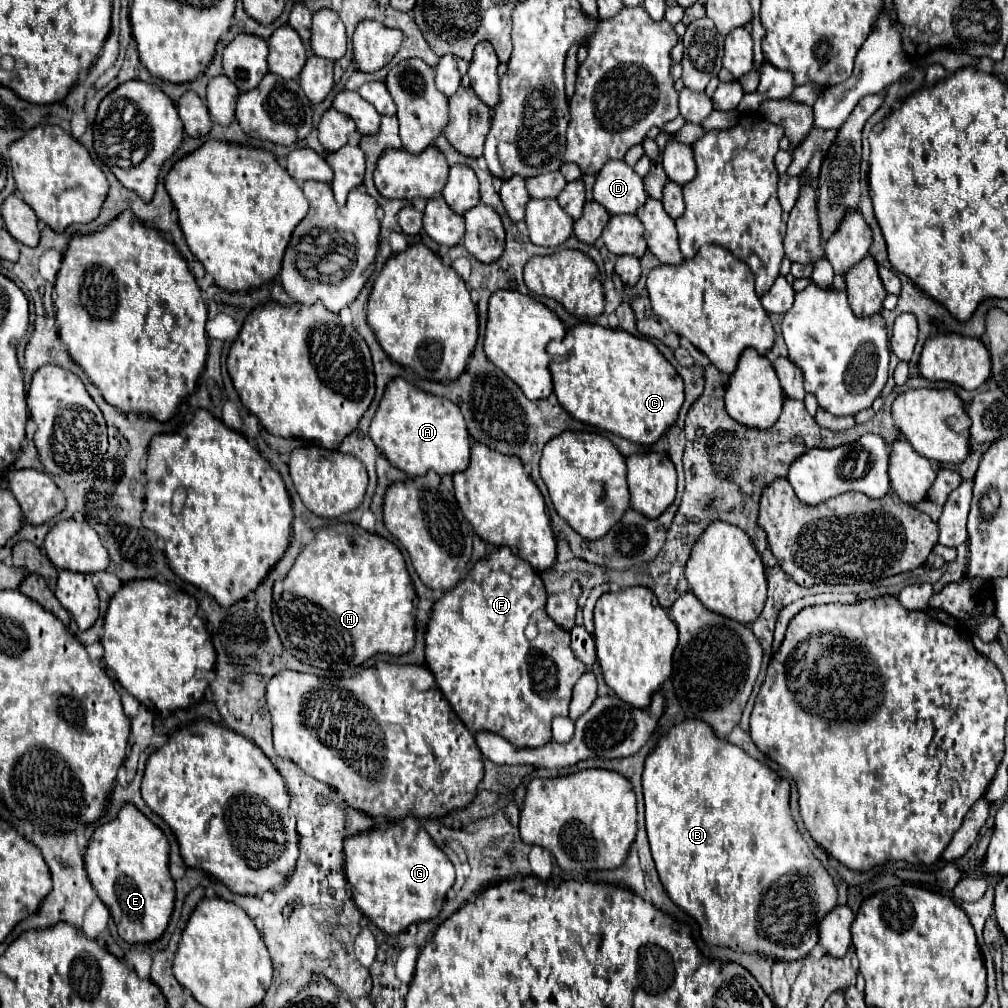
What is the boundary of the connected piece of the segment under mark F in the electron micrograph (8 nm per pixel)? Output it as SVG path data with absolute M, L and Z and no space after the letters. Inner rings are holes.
M498 548L494 554L490 554L488 558L482 558L474 564L474 568L468 572L468 576L464 580L460 580L450 592L446 592L434 606L430 612L430 620L426 626L426 666L430 668L430 672L434 674L442 694L446 696L446 700L452 704L452 708L456 710L456 714L460 716L460 720L464 720L466 728L470 732L476 730L490 730L494 734L500 734L502 738L506 738L508 742L512 742L514 746L544 746L546 742L552 740L552 720L558 716L568 716L568 706L572 700L572 688L578 682L578 678L584 674L584 666L582 662L574 656L572 648L570 648L570 632L560 628L548 614L546 614L546 590L544 584L540 580L540 576L532 570L532 566L522 560L520 556L516 556L510 548Z

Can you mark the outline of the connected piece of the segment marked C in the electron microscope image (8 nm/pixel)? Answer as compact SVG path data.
M582 322L568 330L562 340L550 342L548 354L554 394L558 396L560 406L576 420L614 432L636 444L656 442L666 432L666 428L676 422L676 416L684 402L684 382L680 380L676 368L660 354L660 350L652 342L636 338L620 328L614 330L600 324Z

